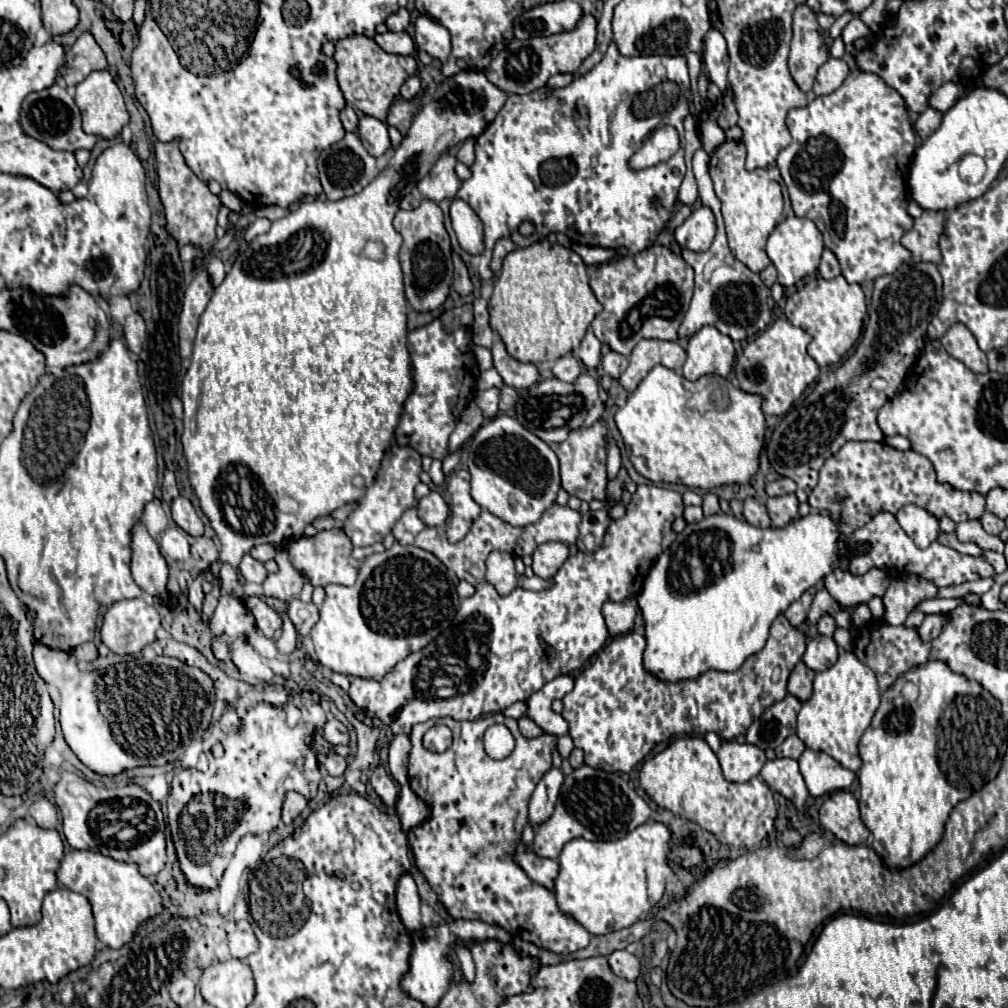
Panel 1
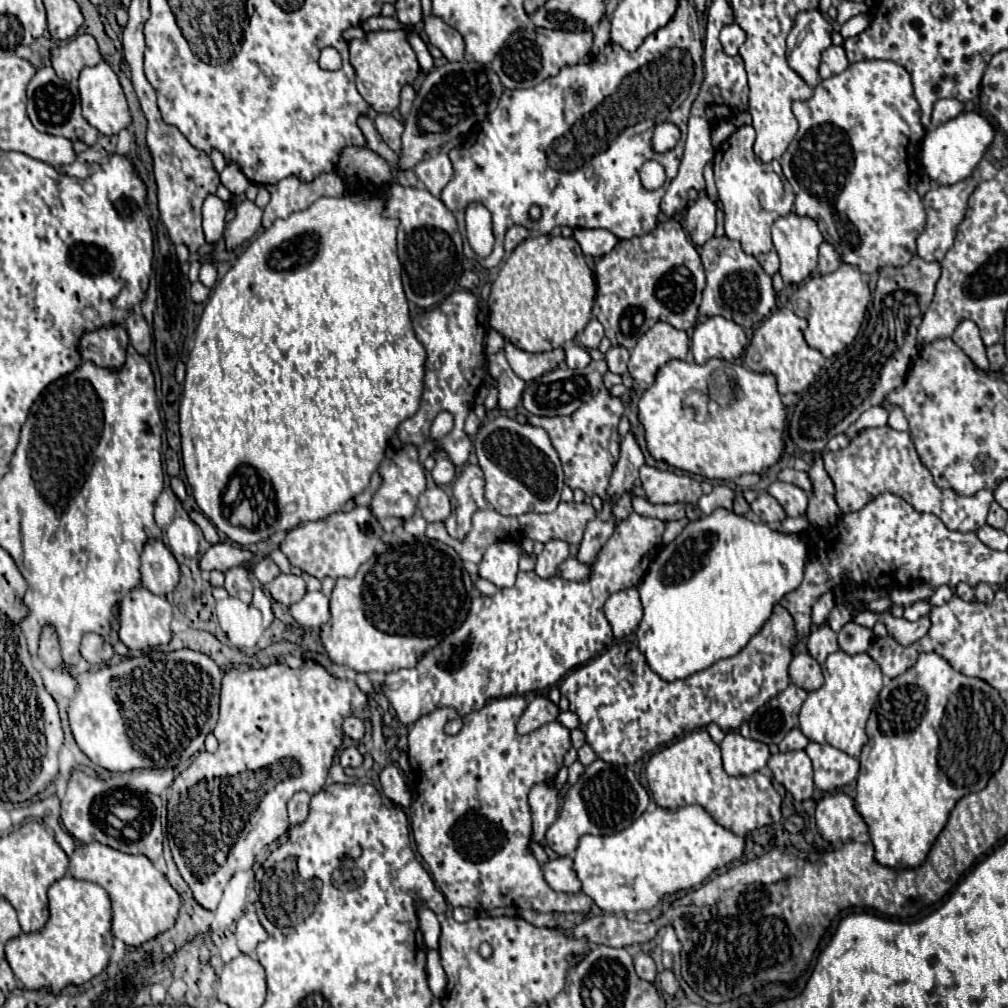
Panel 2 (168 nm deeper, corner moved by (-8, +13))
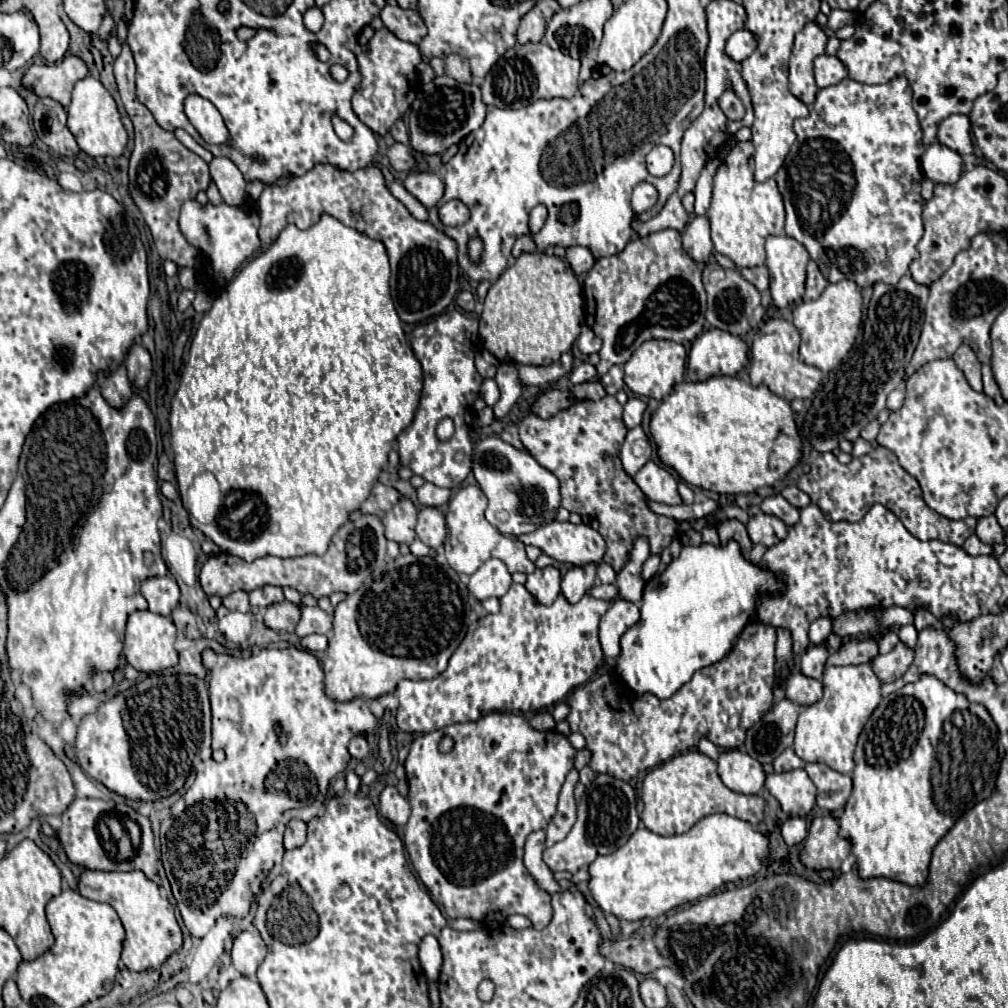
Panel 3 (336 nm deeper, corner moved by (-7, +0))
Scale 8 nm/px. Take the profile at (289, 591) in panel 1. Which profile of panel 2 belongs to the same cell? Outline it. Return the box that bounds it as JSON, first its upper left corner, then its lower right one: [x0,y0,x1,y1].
[268,573,306,605]

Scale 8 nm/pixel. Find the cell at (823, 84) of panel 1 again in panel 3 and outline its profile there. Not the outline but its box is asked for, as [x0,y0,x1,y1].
[815,54,847,88]

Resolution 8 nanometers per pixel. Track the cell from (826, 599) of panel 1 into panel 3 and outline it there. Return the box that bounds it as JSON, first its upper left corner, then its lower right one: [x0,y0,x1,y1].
[809,618,831,646]

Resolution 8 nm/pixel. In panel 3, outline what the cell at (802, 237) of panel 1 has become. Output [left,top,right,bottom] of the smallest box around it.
[765,236,809,308]

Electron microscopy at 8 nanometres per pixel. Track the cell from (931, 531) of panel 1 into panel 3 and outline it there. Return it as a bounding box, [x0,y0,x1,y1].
[961,536,991,556]

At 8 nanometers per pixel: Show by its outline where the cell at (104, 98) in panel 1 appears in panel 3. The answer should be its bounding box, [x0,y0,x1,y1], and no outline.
[67,76,127,158]

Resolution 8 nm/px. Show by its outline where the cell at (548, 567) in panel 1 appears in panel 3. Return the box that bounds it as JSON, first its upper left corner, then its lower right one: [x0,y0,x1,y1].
[525,566,561,606]

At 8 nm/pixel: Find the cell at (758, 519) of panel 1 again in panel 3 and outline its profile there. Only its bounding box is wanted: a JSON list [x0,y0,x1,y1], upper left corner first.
[747,512,787,546]

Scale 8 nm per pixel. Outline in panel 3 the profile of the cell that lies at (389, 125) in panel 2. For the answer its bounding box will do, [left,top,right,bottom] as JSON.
[389,144,417,172]

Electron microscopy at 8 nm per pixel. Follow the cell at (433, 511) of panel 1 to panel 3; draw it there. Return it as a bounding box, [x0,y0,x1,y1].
[415,508,447,548]

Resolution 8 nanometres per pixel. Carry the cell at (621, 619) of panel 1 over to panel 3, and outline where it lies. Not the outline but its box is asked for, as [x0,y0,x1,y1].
[599,600,639,658]

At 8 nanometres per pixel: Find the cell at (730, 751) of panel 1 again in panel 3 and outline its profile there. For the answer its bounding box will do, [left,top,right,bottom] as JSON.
[717,750,765,796]

